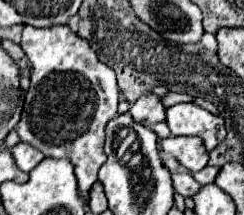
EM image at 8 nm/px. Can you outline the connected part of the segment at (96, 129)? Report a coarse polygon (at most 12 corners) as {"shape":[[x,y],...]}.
{"shape":[[24,26],[32,84],[16,132],[74,164],[106,162],[116,74],[68,26]]}

